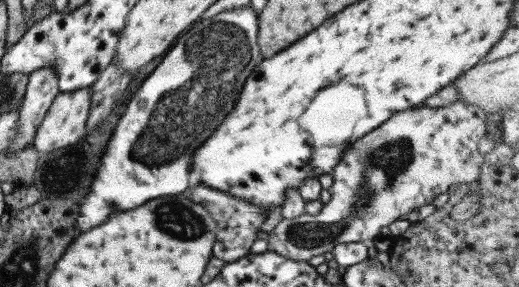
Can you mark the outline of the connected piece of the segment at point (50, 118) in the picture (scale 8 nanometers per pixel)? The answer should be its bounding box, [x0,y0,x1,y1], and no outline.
[31,87,90,156]

